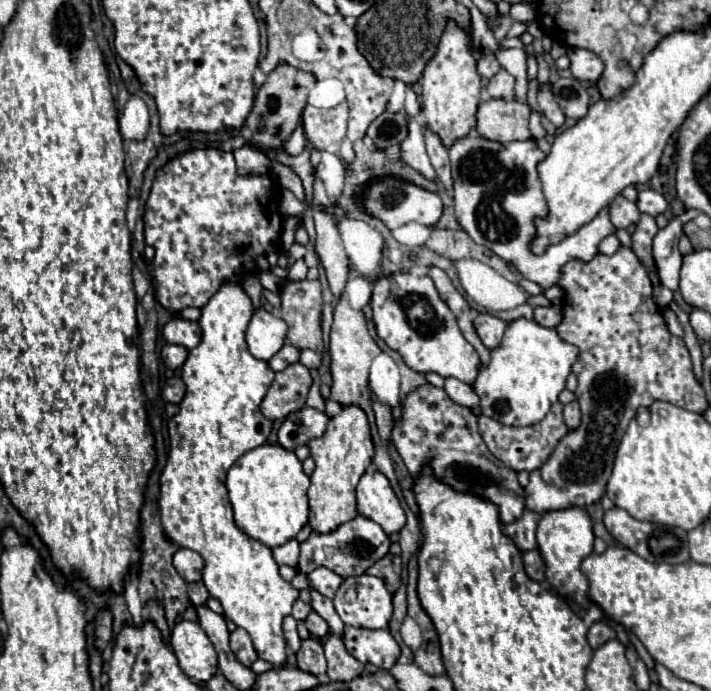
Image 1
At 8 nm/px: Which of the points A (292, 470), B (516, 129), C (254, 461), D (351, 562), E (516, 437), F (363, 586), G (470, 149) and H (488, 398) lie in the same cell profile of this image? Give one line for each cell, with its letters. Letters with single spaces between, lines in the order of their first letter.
A C
B
D
E
F
G
H

